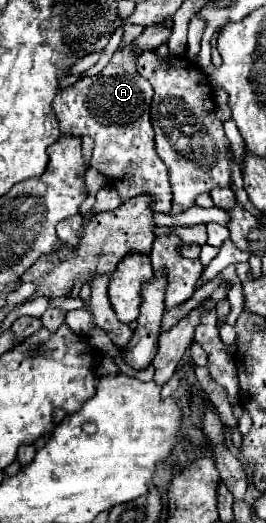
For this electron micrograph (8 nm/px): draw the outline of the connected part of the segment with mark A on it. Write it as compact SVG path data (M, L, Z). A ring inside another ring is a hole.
M131 42L119 48L99 74L79 78L73 86L65 88L61 96L53 100L53 110L65 136L89 134L95 140L91 166L103 170L101 174L113 180L115 188L121 194L121 202L147 192L153 196L153 210L167 214L171 210L173 196L167 168L155 152L153 126L149 118L151 100L153 86L139 76L137 56Z

